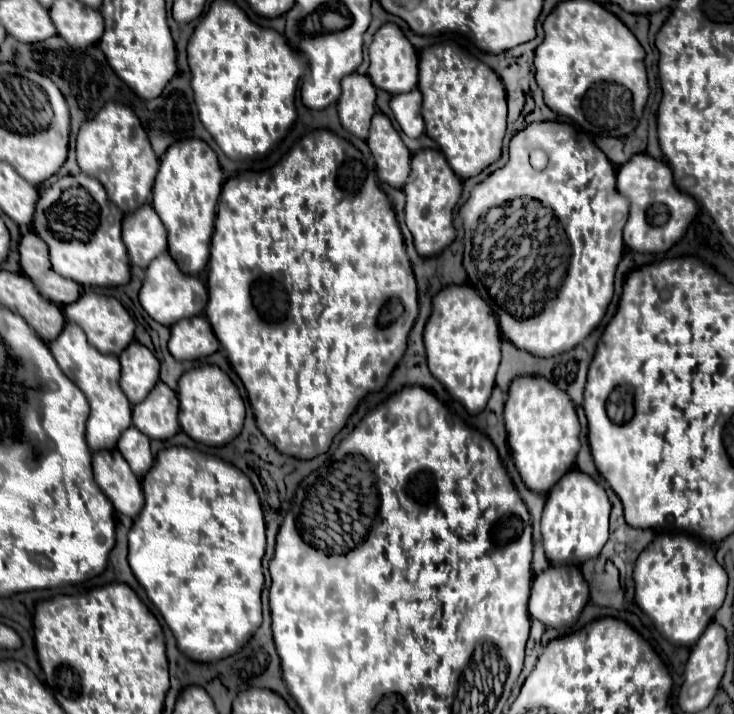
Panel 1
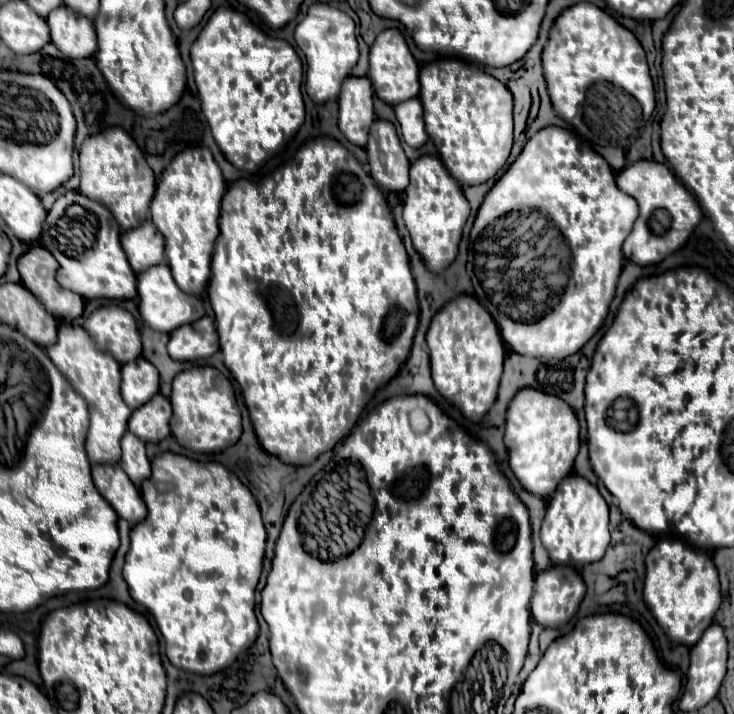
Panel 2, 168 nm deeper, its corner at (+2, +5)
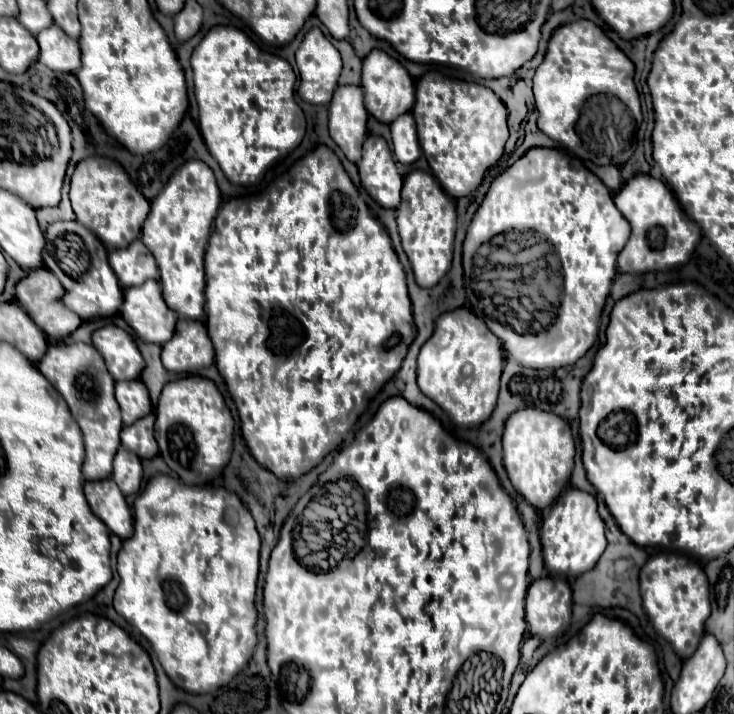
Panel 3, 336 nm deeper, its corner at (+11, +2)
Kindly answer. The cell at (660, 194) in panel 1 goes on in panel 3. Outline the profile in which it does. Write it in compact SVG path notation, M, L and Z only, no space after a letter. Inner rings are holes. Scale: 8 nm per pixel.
M638 174L614 194L614 204L630 222L630 238L618 256L618 268L622 272L664 272L682 266L700 244L700 228L684 216L670 188L662 180Z

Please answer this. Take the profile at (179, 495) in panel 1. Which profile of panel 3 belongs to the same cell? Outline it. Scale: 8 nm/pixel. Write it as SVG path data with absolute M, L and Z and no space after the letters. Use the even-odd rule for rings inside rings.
M164 474L154 476L142 494L134 502L134 534L132 538L122 542L122 550L118 552L118 574L120 574L120 586L114 596L114 608L120 616L124 616L152 646L156 652L164 672L168 678L182 690L192 692L192 694L208 694L214 692L228 682L234 680L244 666L248 666L250 658L254 656L254 650L258 646L258 634L256 634L256 622L258 622L258 612L256 612L256 582L258 582L258 558L260 558L260 536L256 532L256 522L248 508L242 504L242 500L234 494L228 492L226 488L214 488L214 486L186 486L178 478L170 478Z

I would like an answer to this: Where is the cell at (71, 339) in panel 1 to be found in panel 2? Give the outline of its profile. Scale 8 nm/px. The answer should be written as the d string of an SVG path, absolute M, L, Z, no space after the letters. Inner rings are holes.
M61 323L59 337L53 347L47 347L47 355L53 365L63 371L71 387L87 401L89 405L89 431L87 431L87 455L91 463L117 463L121 457L119 441L127 431L129 407L121 399L119 383L121 383L121 365L113 359L113 355L99 351L89 335L73 323Z

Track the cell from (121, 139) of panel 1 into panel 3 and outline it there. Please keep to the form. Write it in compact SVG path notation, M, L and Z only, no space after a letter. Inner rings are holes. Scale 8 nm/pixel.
M100 156L86 158L76 166L70 182L70 204L76 220L92 230L108 250L130 246L140 236L140 226L150 210L150 202L130 182L122 166Z

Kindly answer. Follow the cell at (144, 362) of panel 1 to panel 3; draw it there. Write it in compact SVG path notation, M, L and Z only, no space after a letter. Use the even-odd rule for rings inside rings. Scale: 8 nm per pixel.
M140 380L116 382L116 400L122 408L124 426L130 426L132 422L136 422L152 412L152 402L150 402L148 390Z

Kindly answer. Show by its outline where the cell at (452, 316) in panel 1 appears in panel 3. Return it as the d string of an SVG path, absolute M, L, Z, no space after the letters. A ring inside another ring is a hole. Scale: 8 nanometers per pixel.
M460 308L440 316L432 338L422 346L418 354L418 386L458 426L474 428L484 424L496 408L502 366L504 354L500 340L478 316Z

